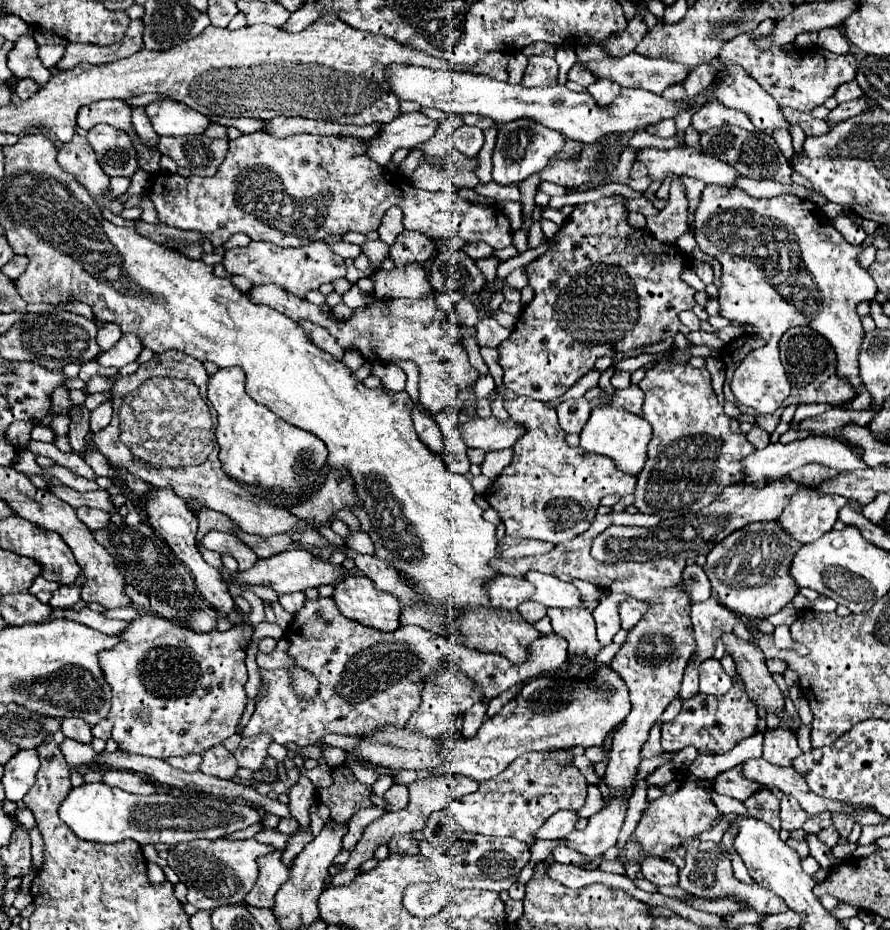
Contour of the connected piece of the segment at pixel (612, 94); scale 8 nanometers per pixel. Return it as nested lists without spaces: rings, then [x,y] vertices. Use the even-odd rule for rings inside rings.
[[[596,80],[596,82],[588,88],[588,92],[594,96],[596,104],[598,104],[598,106],[604,106],[604,108],[610,106],[610,102],[618,96],[620,90],[622,90],[622,88],[618,88],[618,84],[614,84],[612,80]]]

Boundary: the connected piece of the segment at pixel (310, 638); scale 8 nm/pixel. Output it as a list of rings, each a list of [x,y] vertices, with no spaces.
[[[334,598],[304,600],[304,606],[294,614],[294,620],[286,630],[286,640],[290,642],[288,654],[298,668],[308,668],[318,680],[318,694],[314,700],[302,700],[294,692],[290,670],[262,670],[262,684],[266,684],[268,694],[264,700],[256,702],[256,710],[242,736],[268,734],[278,744],[294,742],[296,746],[310,746],[330,732],[370,736],[388,724],[402,728],[420,704],[422,682],[444,666],[456,668],[472,682],[474,692],[482,694],[484,702],[490,702],[512,686],[560,668],[566,662],[566,640],[550,634],[550,618],[538,620],[536,628],[548,636],[534,644],[534,656],[528,664],[514,666],[504,656],[466,650],[450,638],[426,632],[418,626],[400,626],[394,632],[368,628],[348,620],[338,610]]]

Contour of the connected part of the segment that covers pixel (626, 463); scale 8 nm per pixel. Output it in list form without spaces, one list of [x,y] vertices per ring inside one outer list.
[[[602,406],[592,410],[586,426],[582,428],[580,446],[588,452],[610,456],[618,464],[618,468],[622,468],[622,472],[638,474],[646,462],[646,446],[650,436],[652,436],[652,426],[642,416],[636,416],[622,408]]]

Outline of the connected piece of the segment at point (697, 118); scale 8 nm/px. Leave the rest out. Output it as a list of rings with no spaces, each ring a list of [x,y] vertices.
[[[710,100],[706,106],[694,112],[692,116],[692,126],[704,134],[712,126],[735,125],[750,132],[758,132],[747,116],[742,116],[742,112],[734,112],[734,108],[726,108],[720,100]]]

